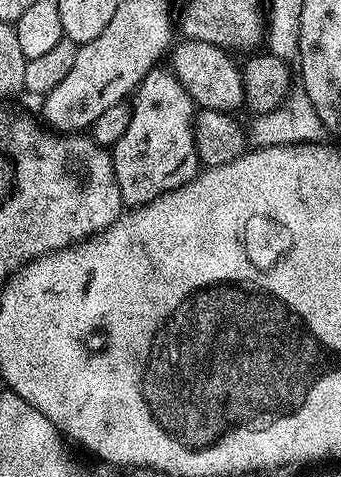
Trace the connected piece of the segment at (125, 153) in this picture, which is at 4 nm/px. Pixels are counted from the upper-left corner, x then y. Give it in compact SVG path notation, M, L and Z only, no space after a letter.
M154 67L133 94L129 127L110 150L117 187L121 187L124 206L144 205L185 183L201 171L195 146L197 106L170 68Z

